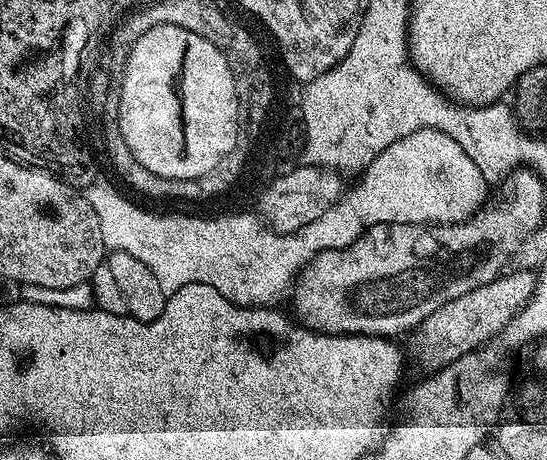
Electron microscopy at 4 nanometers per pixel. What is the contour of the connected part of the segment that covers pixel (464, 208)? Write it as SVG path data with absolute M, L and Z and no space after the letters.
M425 128L424 130L416 130L416 134L408 134L408 138L400 138L400 142L392 142L392 146L388 146L388 150L384 150L376 157L371 164L363 169L357 177L358 184L354 184L343 191L342 196L334 203L332 210L326 210L324 214L320 214L320 218L316 218L316 222L308 222L308 226L304 226L295 232L275 232L269 226L261 226L262 228L254 228L254 220L246 212L238 212L235 216L161 216L158 212L145 212L142 208L137 208L133 204L132 199L127 198L123 193L112 190L108 187L90 188L84 193L88 206L92 206L92 210L96 210L96 218L100 218L100 234L104 234L104 242L110 252L123 252L124 254L132 254L132 258L140 258L140 262L144 262L144 266L148 266L148 270L152 270L152 274L156 274L156 282L160 282L160 290L164 290L167 294L180 290L180 286L188 286L192 282L200 282L212 286L216 290L220 290L220 294L224 294L224 298L228 298L239 308L261 308L270 306L275 303L274 296L282 296L291 291L292 285L297 281L299 272L310 263L314 257L319 256L322 252L327 252L333 248L346 248L358 239L367 228L384 224L387 222L433 222L435 224L459 224L467 220L469 216L473 216L483 204L487 203L488 185L484 174L480 174L480 169L476 167L476 162L472 162L472 158L468 158L468 154L464 154L464 150L460 150L460 146L456 142L452 142L452 138L448 134L444 134L440 130L432 130Z

